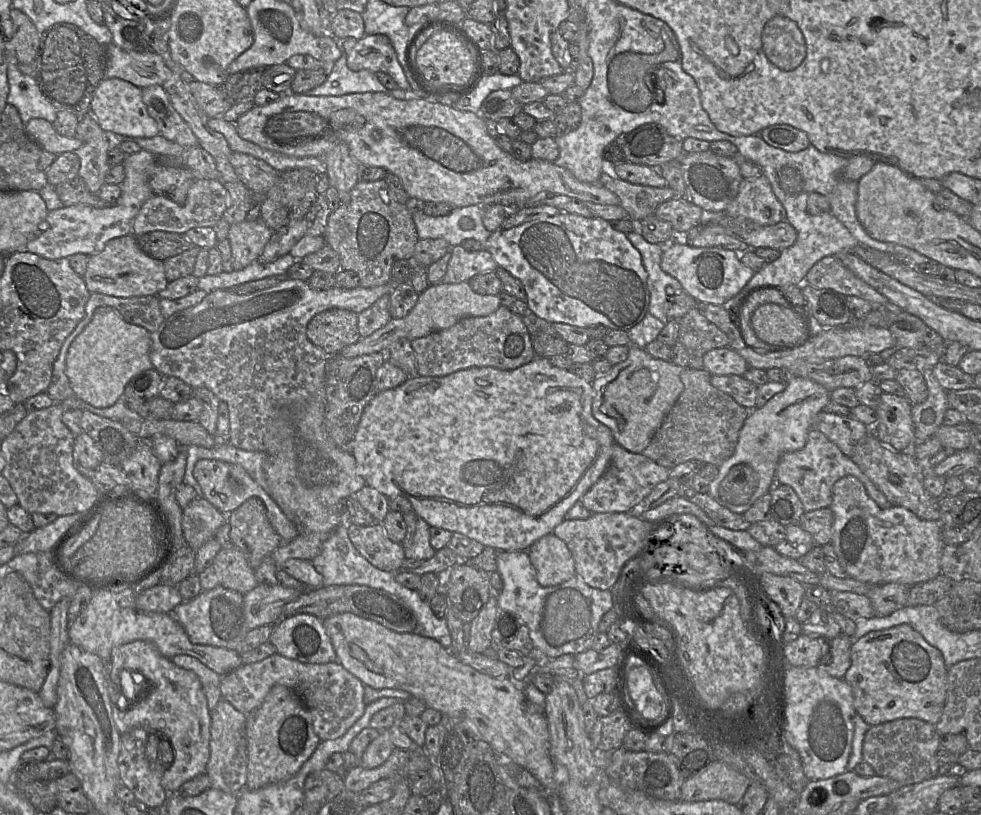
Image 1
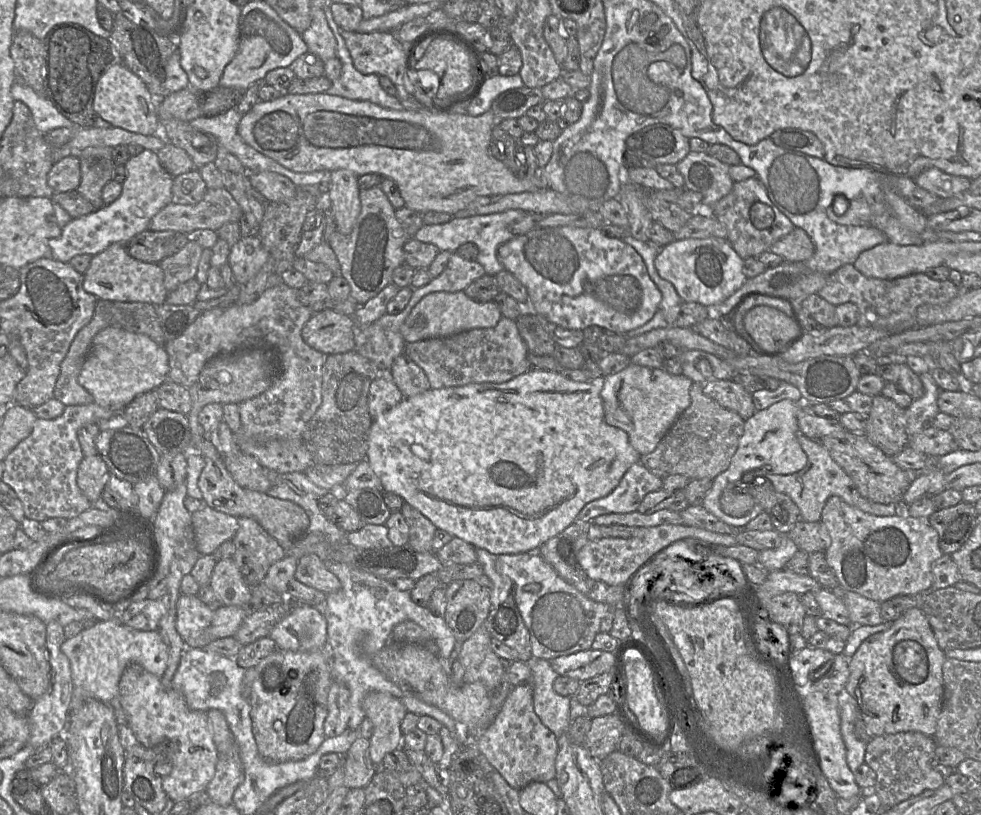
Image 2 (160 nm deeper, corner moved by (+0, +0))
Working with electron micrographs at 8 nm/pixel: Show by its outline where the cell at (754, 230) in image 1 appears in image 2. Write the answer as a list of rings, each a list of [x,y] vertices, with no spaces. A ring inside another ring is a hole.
[[[798,227],[775,242],[769,249],[769,252],[781,256],[785,262],[806,261],[813,256],[814,251],[815,246],[809,235]]]

